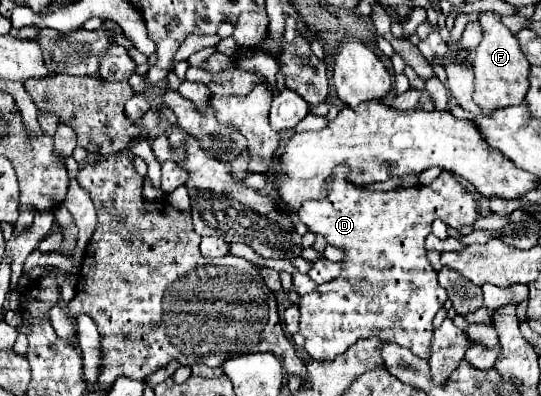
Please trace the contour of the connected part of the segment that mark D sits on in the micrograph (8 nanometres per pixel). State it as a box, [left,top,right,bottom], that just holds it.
[298,169,477,361]

